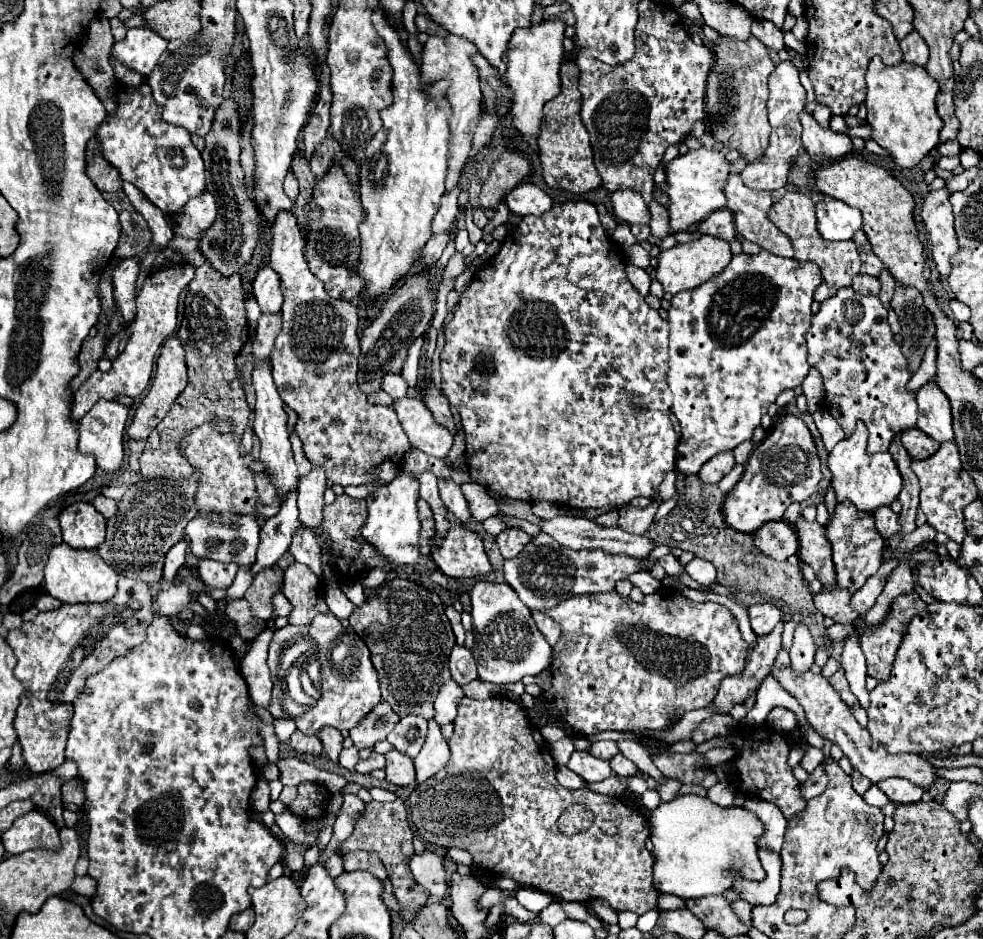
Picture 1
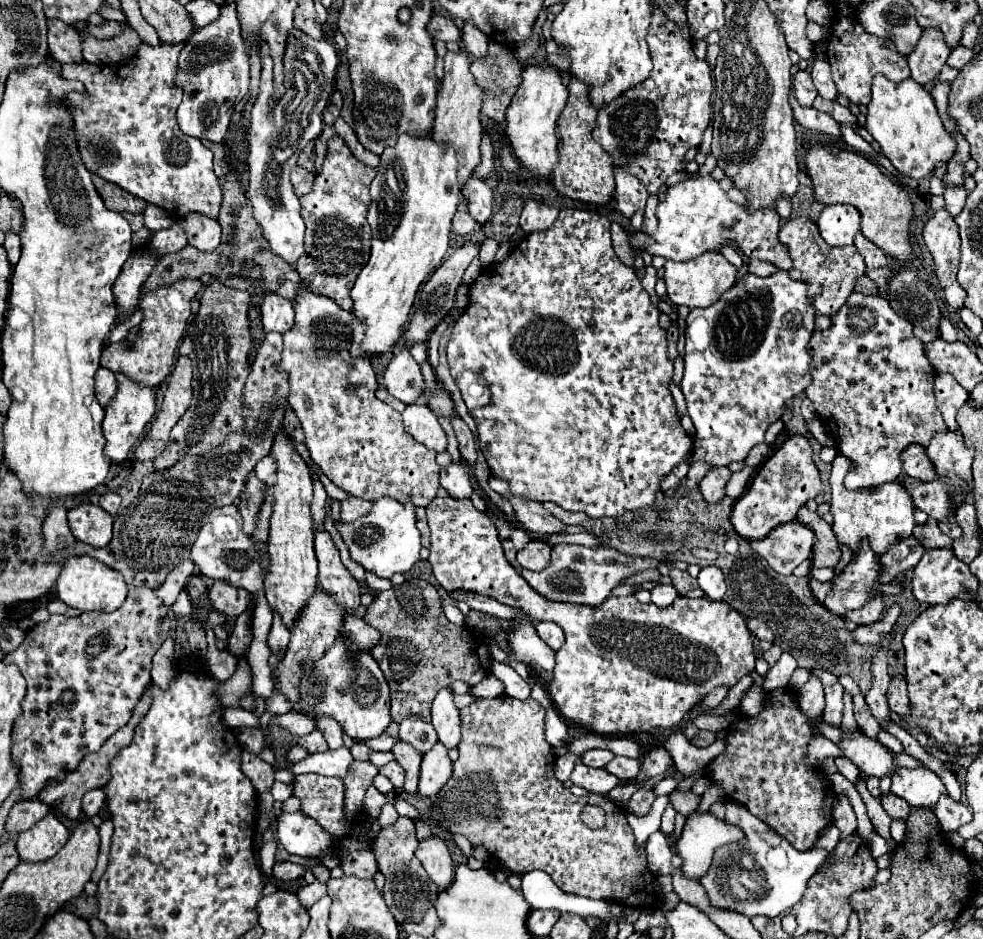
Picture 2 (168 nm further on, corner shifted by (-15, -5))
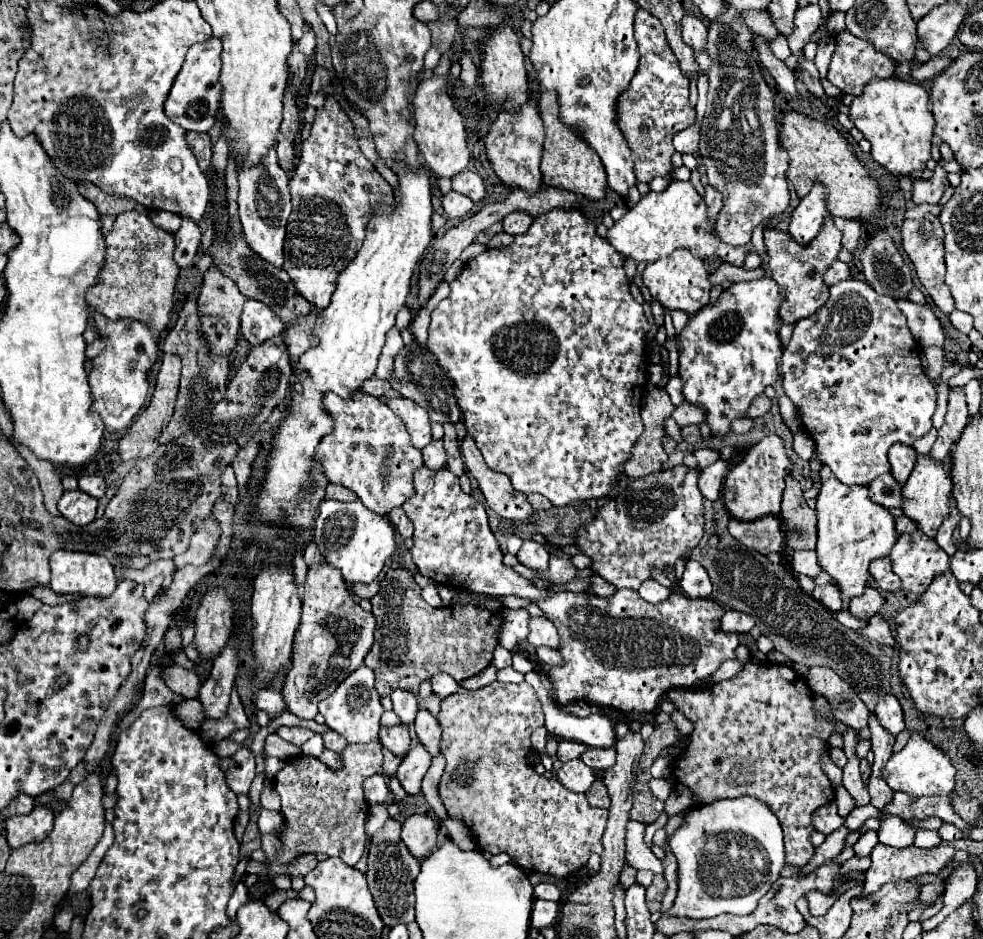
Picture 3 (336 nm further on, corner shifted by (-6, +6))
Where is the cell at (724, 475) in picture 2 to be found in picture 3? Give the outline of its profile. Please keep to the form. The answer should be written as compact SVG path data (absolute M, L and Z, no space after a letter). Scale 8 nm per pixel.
M684 464L672 466L632 480L616 498L606 500L594 520L582 524L574 536L580 552L592 558L594 574L616 588L638 590L654 570L672 570L678 558L688 558L704 534L698 476L698 470Z

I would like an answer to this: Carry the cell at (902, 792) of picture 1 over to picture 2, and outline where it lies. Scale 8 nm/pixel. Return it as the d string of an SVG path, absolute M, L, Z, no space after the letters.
M925 767L919 769L899 769L899 775L891 777L891 793L905 799L911 807L929 807L933 809L939 797L945 793L943 781Z

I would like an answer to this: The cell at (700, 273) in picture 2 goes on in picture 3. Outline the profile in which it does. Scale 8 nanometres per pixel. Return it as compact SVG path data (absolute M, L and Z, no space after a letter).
M674 250L672 254L662 256L656 262L648 264L646 270L642 272L642 280L644 286L650 290L652 298L656 298L666 310L682 310L686 314L694 314L708 304L710 282L704 260L690 256L690 252L686 250Z

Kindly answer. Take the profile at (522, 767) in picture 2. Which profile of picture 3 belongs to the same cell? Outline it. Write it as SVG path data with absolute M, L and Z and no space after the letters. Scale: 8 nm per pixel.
M496 680L474 692L458 690L440 702L436 718L442 728L440 750L446 758L440 798L450 816L464 820L484 852L506 852L526 872L542 872L558 878L578 872L592 852L602 854L600 838L606 828L608 810L590 806L584 794L566 792L558 780L546 780L530 764L530 734L542 726L542 706L530 684L502 684Z

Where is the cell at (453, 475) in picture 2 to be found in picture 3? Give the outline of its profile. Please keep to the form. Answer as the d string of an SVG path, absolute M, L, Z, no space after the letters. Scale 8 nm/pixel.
M442 440L430 442L428 446L424 446L424 448L422 448L422 456L424 456L424 464L426 464L430 470L442 468L444 462L446 462L446 452L444 452L444 446L442 446Z

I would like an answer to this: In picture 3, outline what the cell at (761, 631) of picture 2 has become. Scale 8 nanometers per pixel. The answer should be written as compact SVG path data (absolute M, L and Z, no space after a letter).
M726 610L722 620L720 620L720 628L722 632L734 632L734 634L746 634L750 632L754 626L754 620L748 614L742 612L734 612L734 610Z

